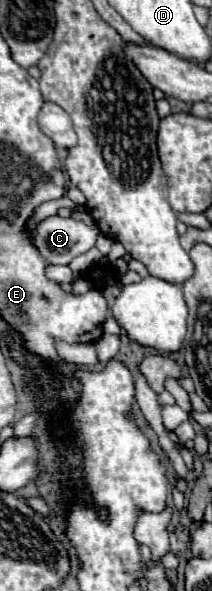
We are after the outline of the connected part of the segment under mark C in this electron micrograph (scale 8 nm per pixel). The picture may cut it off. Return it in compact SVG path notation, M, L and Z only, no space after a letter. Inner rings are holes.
M50 216L36 226L34 246L50 264L70 264L78 254L88 252L100 230L72 218Z

